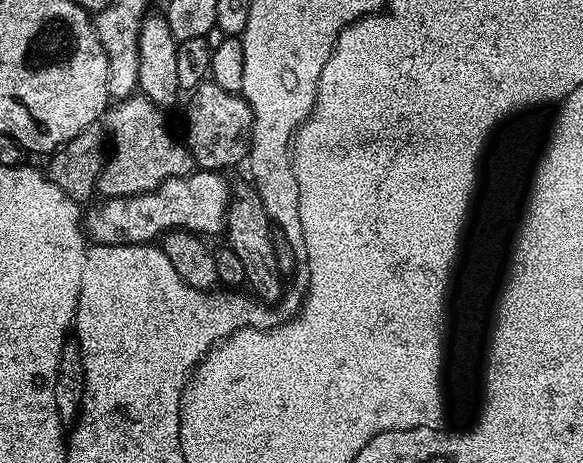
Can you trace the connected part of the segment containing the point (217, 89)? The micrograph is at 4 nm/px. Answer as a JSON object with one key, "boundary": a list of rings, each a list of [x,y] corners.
{"boundary":[[[205,82],[191,89],[188,100],[188,140],[186,147],[196,159],[196,168],[200,170],[225,170],[235,164],[243,165],[248,153],[249,132],[252,124],[252,108],[243,95],[222,90],[222,86]]]}

